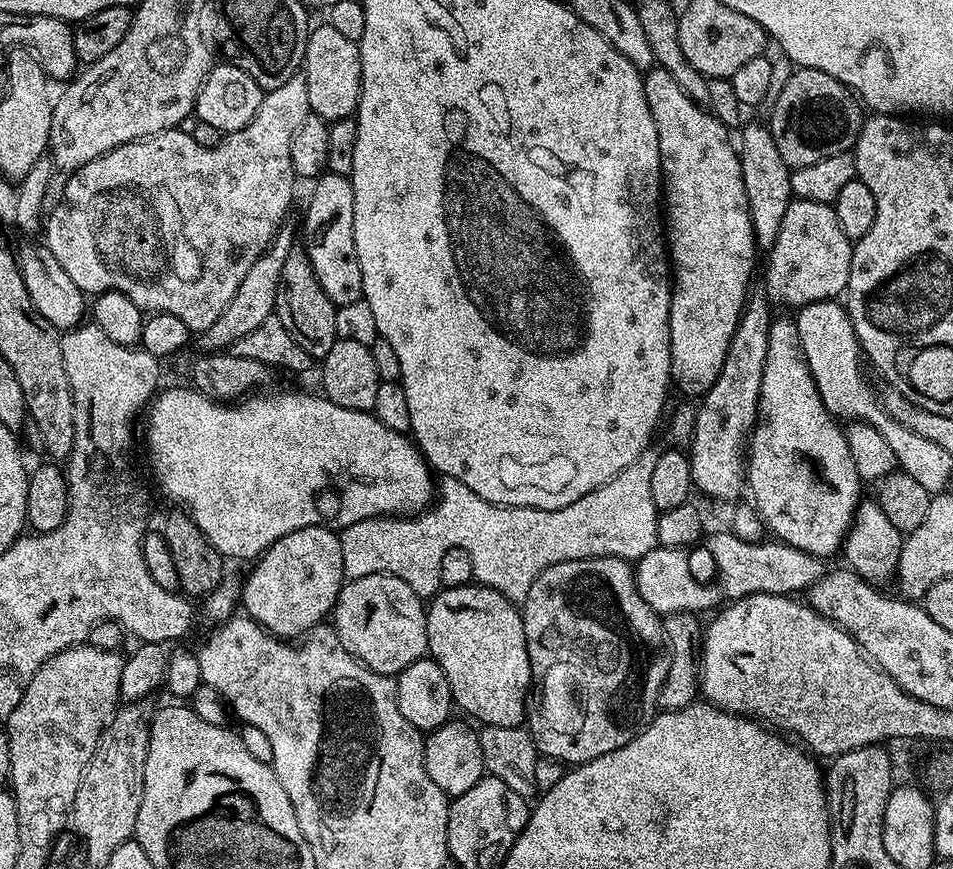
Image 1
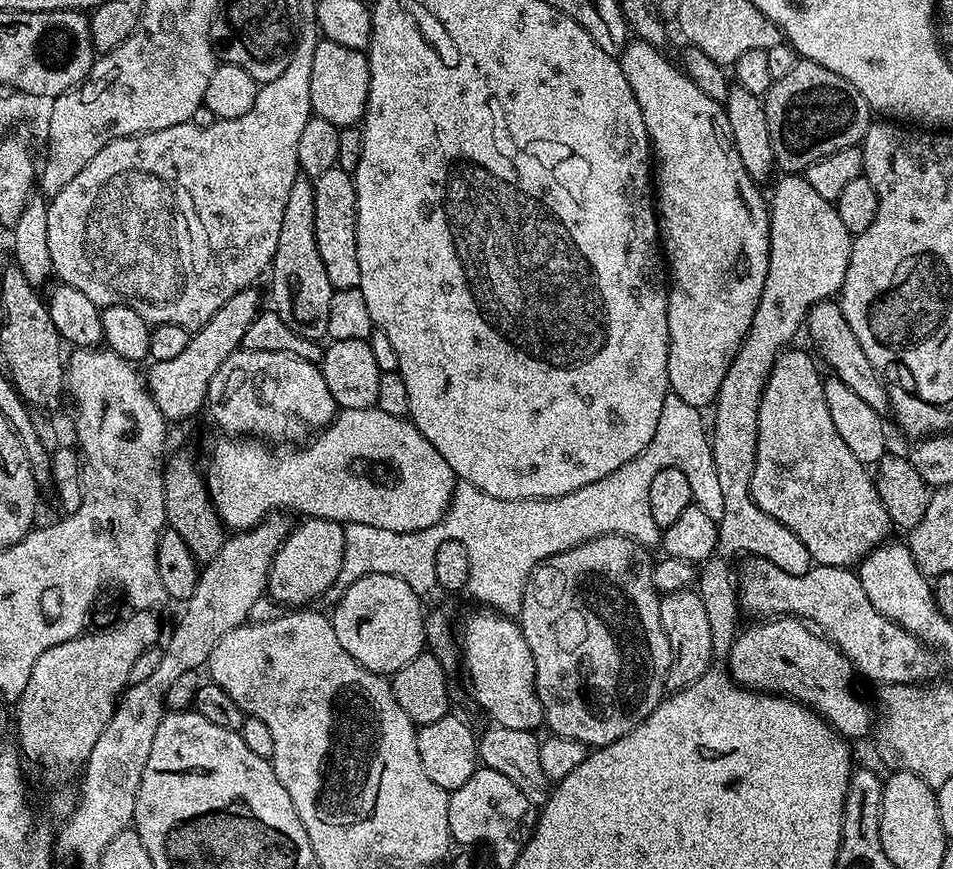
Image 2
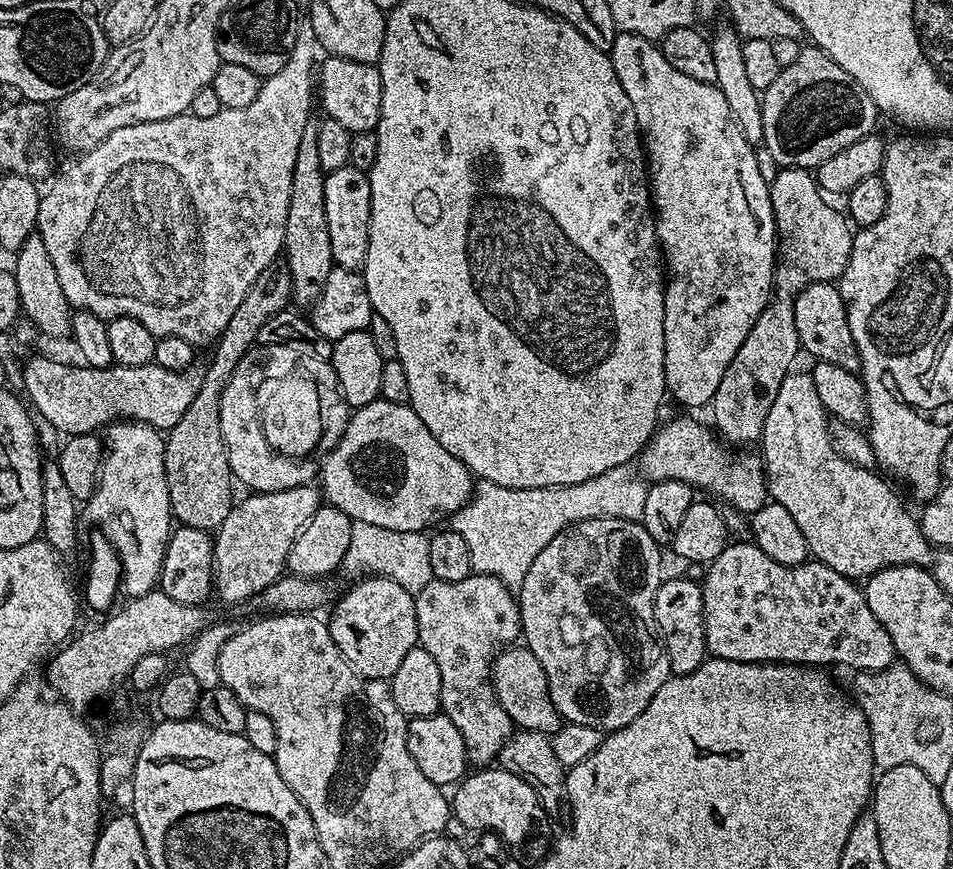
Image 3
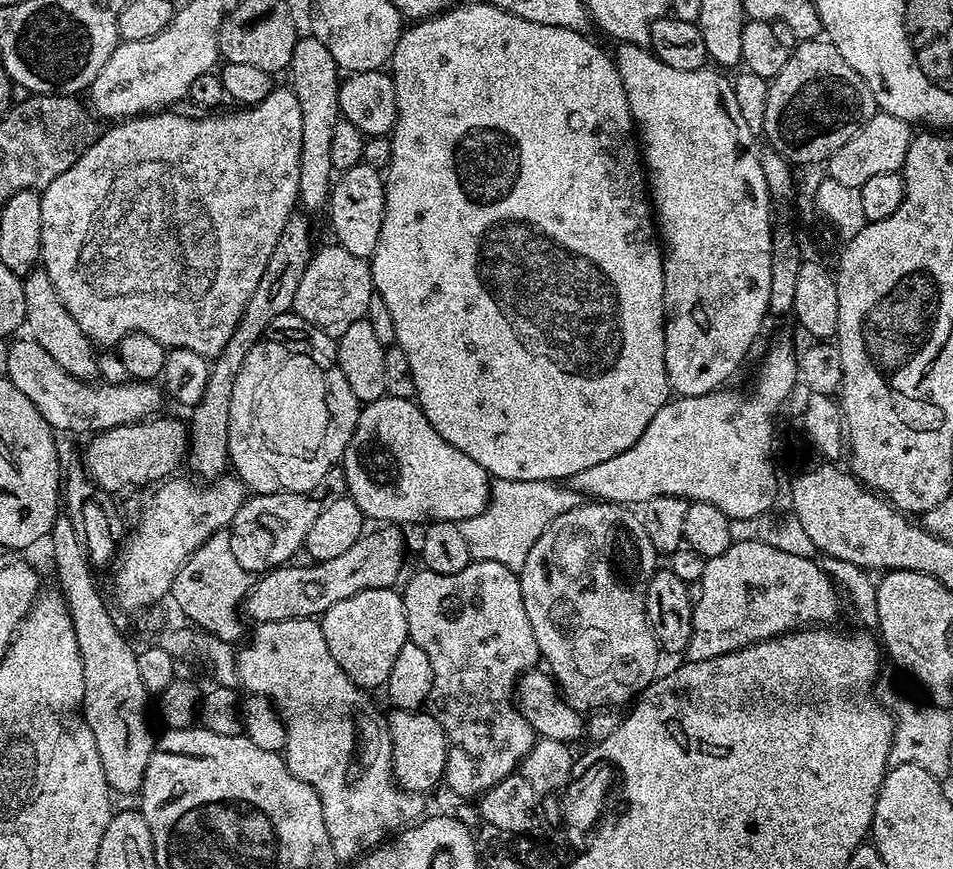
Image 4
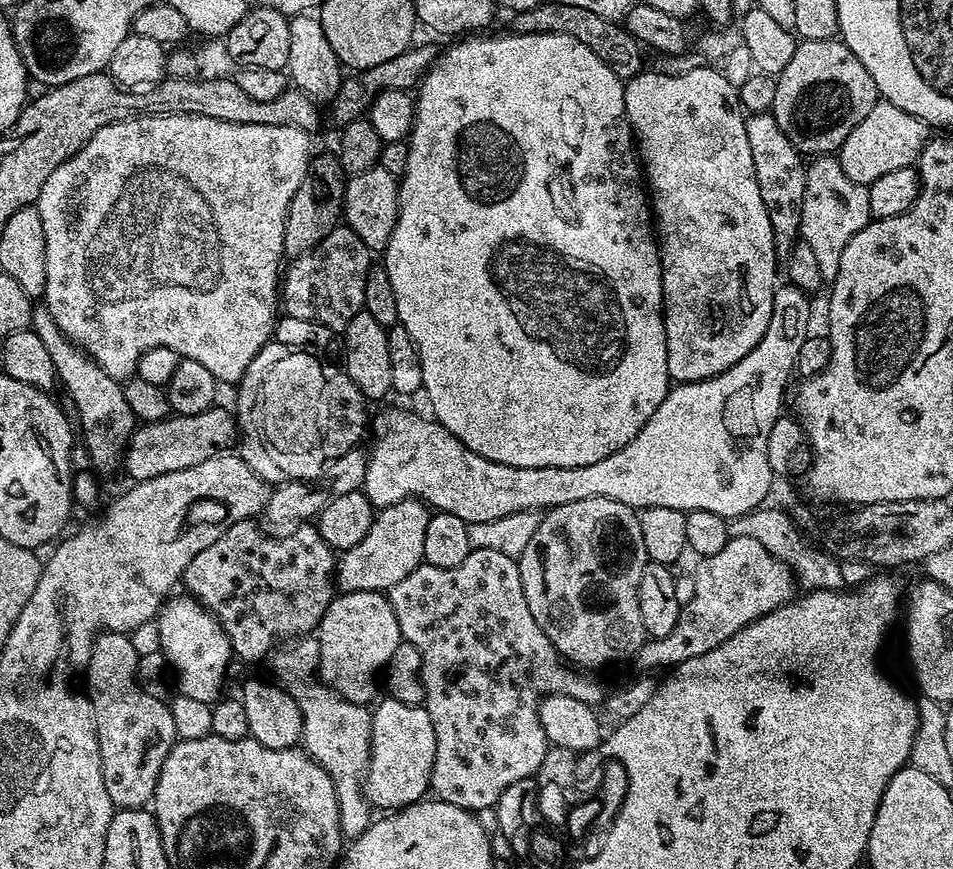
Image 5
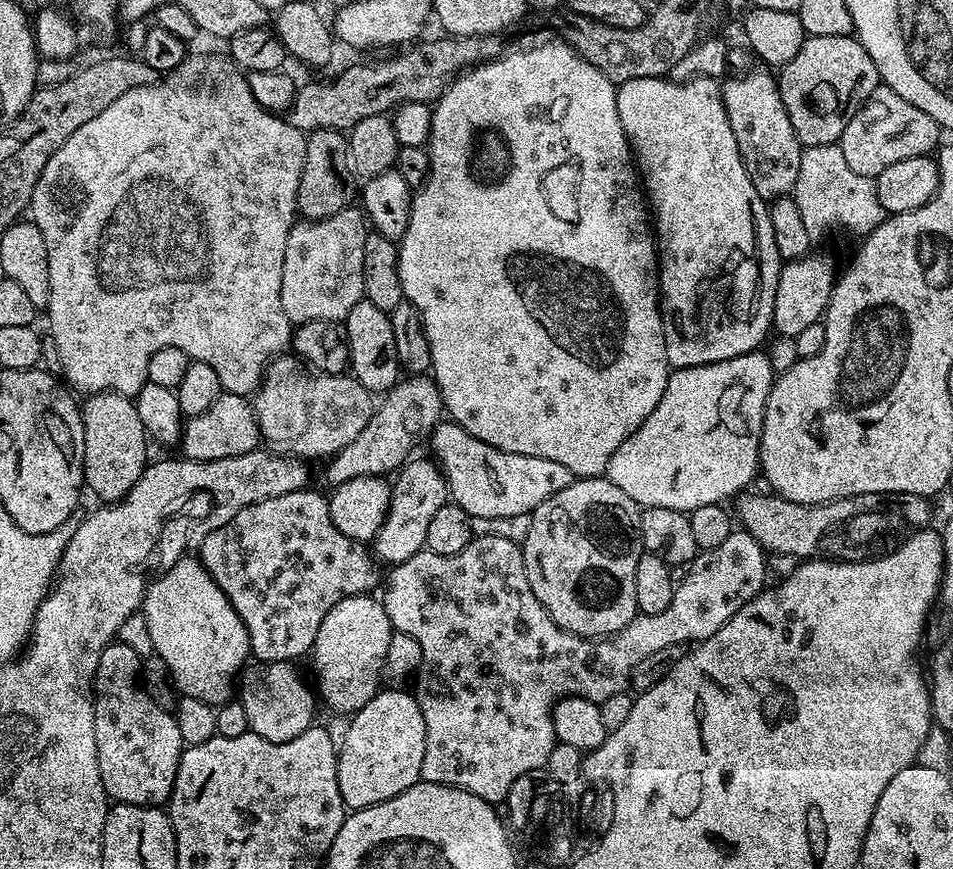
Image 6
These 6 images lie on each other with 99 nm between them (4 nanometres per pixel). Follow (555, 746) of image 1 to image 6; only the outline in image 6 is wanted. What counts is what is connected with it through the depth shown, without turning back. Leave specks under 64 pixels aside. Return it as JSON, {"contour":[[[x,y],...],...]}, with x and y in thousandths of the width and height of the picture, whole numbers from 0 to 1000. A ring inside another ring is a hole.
{"contour":[[[633,547],[601,551],[600,557],[578,571],[556,590],[556,610],[548,624],[552,665],[560,688],[569,693],[573,707],[598,732],[614,736],[642,734],[669,708],[665,688],[665,661],[669,642],[676,635],[672,621],[673,586],[660,571],[653,568]]]}

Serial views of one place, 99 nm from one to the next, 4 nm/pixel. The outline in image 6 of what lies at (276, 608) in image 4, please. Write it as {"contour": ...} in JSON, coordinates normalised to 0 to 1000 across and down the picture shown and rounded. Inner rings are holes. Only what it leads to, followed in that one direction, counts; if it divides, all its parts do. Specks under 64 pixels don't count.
{"contour":[[[429,528],[423,539],[414,544],[413,556],[410,558],[411,573],[407,583],[406,596],[399,606],[395,620],[390,624],[393,641],[407,651],[414,651],[428,646],[446,632],[448,606],[451,605],[455,591],[464,587],[466,580],[471,579],[470,557],[466,554],[466,544],[452,528]]]}

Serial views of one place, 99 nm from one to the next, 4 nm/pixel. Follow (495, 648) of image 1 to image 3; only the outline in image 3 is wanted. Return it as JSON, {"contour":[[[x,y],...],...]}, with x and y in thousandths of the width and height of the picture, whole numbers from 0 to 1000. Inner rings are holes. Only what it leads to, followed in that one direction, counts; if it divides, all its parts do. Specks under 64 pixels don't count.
{"contour":[[[534,743],[516,761],[516,793],[520,795],[520,807],[535,822],[538,834],[542,839],[552,842],[570,842],[578,845],[589,838],[590,830],[581,808],[577,803],[577,794],[573,789],[573,776],[569,771],[569,764],[553,743]]]}

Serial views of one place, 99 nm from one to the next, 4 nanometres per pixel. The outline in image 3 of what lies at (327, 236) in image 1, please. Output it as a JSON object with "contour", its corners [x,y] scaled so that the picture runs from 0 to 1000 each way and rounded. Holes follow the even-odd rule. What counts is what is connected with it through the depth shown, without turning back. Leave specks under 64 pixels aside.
{"contour":[[[370,189],[359,191],[340,204],[342,219],[342,265],[346,268],[346,288],[352,307],[368,313],[381,310],[388,278],[388,209],[386,200]]]}

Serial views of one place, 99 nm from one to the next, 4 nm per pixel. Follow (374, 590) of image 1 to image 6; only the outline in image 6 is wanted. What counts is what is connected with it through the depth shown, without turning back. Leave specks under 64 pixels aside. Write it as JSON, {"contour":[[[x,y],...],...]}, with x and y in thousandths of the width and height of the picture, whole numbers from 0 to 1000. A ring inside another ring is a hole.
{"contour":[[[369,687],[355,693],[338,715],[325,751],[325,761],[332,768],[331,791],[335,804],[353,819],[379,819],[401,792],[403,758],[413,724],[402,694],[390,689]]]}

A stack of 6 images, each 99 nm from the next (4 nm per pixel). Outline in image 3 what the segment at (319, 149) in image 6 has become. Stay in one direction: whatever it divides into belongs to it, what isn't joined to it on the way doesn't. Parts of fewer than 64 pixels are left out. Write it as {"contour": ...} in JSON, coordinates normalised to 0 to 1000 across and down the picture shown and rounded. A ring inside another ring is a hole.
{"contour":[[[291,301],[279,306],[271,315],[271,325],[262,329],[258,343],[246,357],[241,375],[232,384],[225,398],[222,420],[214,426],[210,438],[210,451],[199,463],[195,476],[187,481],[183,491],[175,494],[172,507],[172,540],[174,559],[178,568],[180,593],[192,606],[207,608],[216,613],[231,608],[237,601],[246,579],[243,557],[246,549],[241,541],[241,527],[237,509],[233,504],[233,476],[231,475],[231,455],[241,440],[250,417],[263,400],[270,399],[271,380],[278,371],[283,371],[288,361],[299,358],[306,345],[306,321],[301,303]]]}

